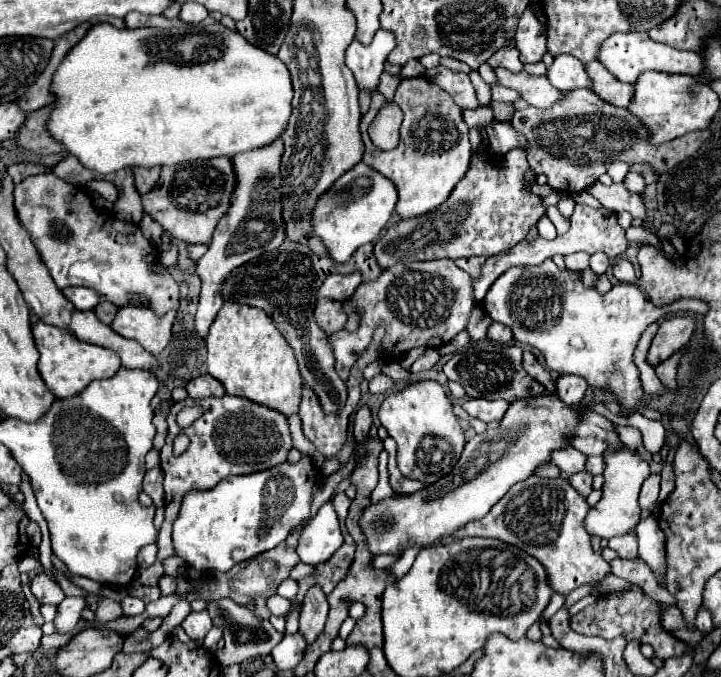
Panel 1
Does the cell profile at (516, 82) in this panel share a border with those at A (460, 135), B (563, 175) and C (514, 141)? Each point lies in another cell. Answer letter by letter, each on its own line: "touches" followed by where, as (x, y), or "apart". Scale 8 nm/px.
A: apart
B: touches (548, 107)
C: apart

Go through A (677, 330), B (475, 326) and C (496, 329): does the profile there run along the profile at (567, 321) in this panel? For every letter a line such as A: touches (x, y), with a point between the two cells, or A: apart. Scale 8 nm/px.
A: touches (673, 313)
B: touches (486, 312)
C: touches (507, 327)

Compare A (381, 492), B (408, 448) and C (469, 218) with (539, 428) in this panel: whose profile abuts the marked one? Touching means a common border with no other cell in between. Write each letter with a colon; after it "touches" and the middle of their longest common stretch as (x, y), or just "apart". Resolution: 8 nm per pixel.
A: touches (383, 499)
B: touches (452, 469)
C: apart

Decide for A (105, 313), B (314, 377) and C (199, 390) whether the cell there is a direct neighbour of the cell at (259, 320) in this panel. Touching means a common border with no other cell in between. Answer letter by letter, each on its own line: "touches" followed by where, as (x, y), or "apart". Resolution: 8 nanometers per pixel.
A: apart
B: touches (277, 329)
C: touches (218, 380)

